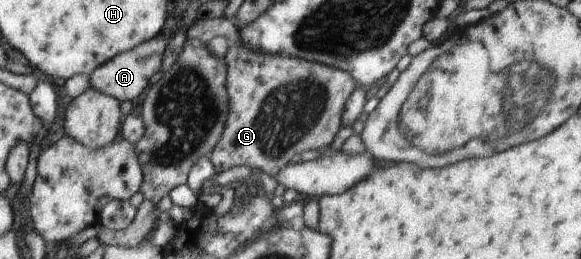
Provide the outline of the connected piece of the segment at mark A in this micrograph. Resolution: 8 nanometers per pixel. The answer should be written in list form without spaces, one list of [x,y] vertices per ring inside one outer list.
[[[158,33],[150,40],[140,43],[132,50],[121,52],[113,56],[108,62],[99,66],[90,75],[91,87],[104,95],[117,98],[120,102],[138,98],[147,85],[151,85],[159,76],[162,57],[166,46],[170,44],[171,38],[164,33]]]

